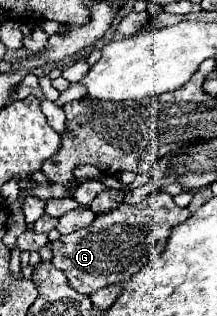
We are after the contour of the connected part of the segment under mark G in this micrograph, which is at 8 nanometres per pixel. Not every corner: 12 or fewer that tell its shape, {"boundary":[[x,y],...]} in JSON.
{"boundary":[[167,192],[97,214],[51,242],[91,294],[127,282],[189,218]]}

